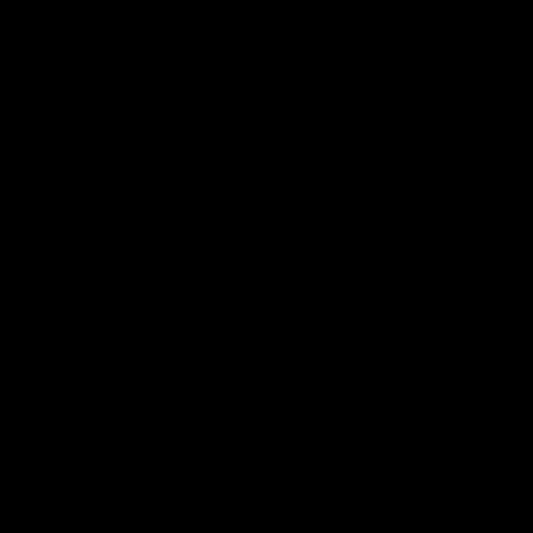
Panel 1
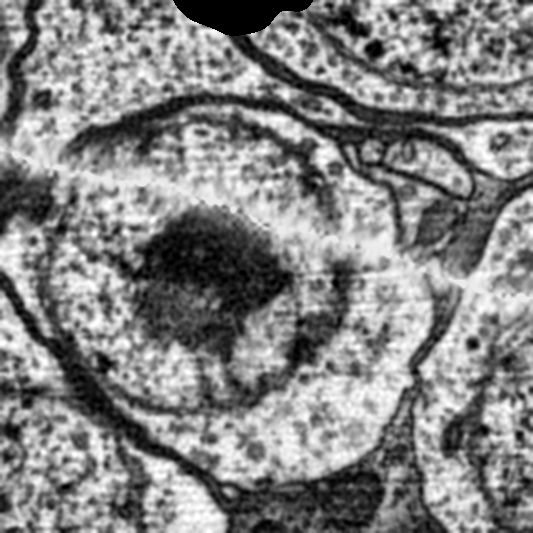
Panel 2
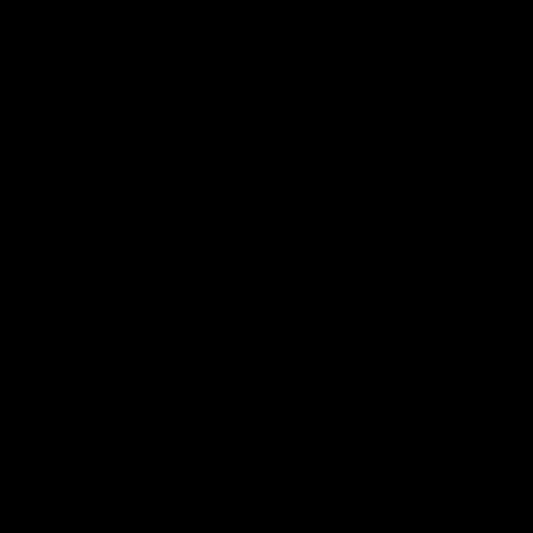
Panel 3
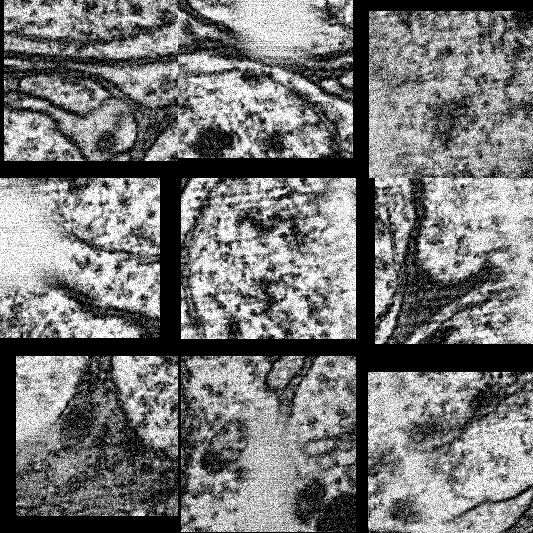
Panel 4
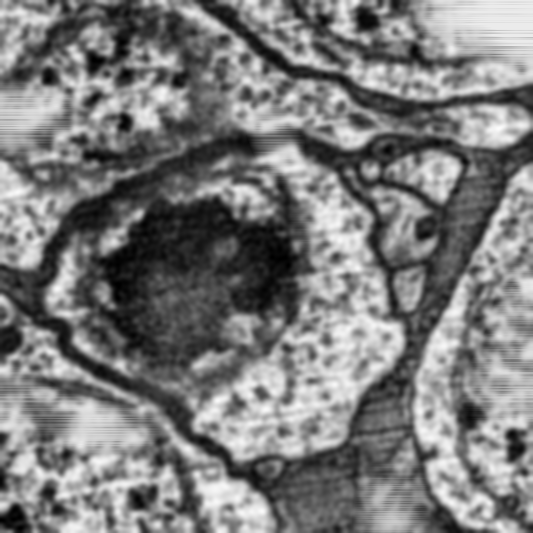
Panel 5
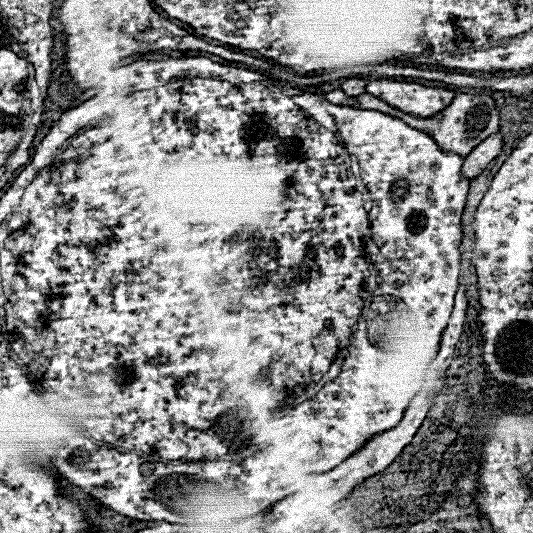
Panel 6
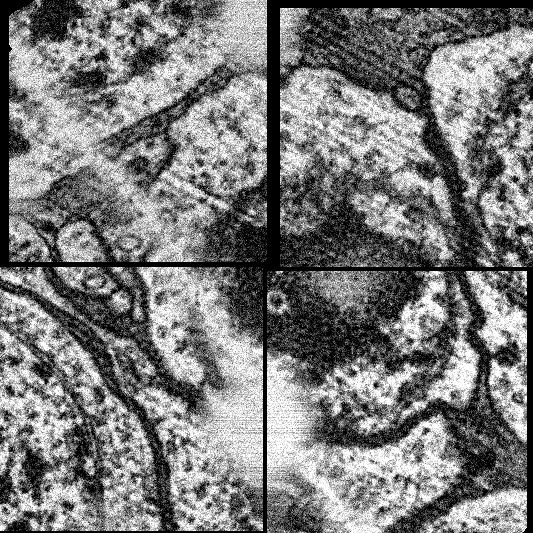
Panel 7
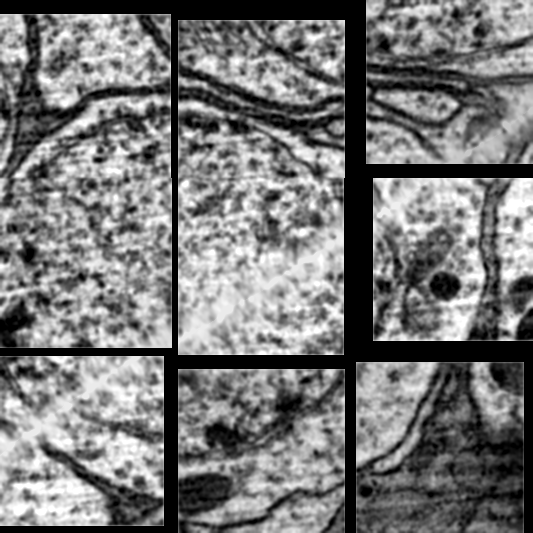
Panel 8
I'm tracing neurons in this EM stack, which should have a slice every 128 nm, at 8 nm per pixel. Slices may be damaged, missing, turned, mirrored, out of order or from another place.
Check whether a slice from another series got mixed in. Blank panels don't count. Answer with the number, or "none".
none

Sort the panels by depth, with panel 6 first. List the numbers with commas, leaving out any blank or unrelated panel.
6, 8, 4, 2, 7, 5

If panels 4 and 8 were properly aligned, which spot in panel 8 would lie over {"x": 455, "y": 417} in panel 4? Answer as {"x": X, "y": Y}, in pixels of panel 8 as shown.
{"x": 266, "y": 417}

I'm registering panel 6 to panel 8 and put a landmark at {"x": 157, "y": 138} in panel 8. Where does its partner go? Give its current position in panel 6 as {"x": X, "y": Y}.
{"x": 168, "y": 111}

